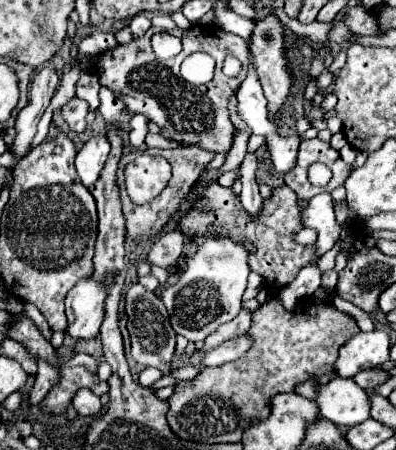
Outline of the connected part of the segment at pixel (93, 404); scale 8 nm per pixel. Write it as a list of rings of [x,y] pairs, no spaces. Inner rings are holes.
[[[83,388],[75,394],[73,406],[79,416],[97,416],[101,412],[101,398],[95,396],[89,388]]]

